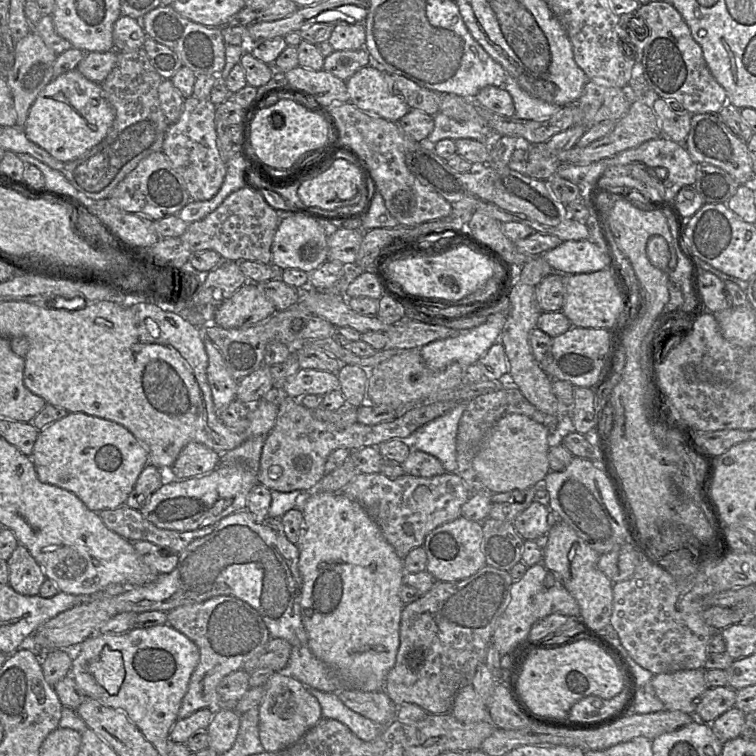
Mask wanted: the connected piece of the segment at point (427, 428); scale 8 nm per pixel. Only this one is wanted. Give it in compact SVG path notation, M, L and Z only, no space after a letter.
M460 402L452 410L428 422L409 439L414 449L439 459L447 473L454 473L457 469L456 437L466 403Z

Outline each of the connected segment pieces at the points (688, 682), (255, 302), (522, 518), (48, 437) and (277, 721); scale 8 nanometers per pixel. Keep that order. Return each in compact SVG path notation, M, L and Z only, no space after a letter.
M703 668L655 674L652 686L666 710L695 714L697 705L709 688Z
M247 281L214 310L211 323L224 329L247 329L267 320L276 311L256 283Z
M533 501L527 509L514 519L514 527L524 540L535 540L549 531L548 513L548 506Z
M68 413L39 430L29 457L40 482L73 493L96 513L125 505L139 474L149 463L147 448L126 428L84 413Z
M285 671L273 673L259 705L259 738L266 752L279 752L299 741L322 718L321 706L308 688Z

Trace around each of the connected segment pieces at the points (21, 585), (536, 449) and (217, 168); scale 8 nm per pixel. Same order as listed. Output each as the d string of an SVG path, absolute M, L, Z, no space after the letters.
M19 544L7 560L7 565L9 569L8 585L15 592L24 596L39 595L46 576L27 548Z
M509 414L498 420L485 434L473 459L473 468L492 494L524 490L541 485L550 472L549 448L549 430L546 426L522 414Z
M194 96L186 98L179 120L169 125L166 131L161 152L182 177L191 200L205 201L214 197L226 175L226 163L218 150L216 105L209 99L198 99Z

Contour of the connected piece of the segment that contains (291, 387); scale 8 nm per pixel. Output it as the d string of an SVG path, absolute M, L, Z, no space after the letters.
M300 369L288 378L283 388L283 395L300 399L305 395L327 393L340 389L337 373L317 369Z

